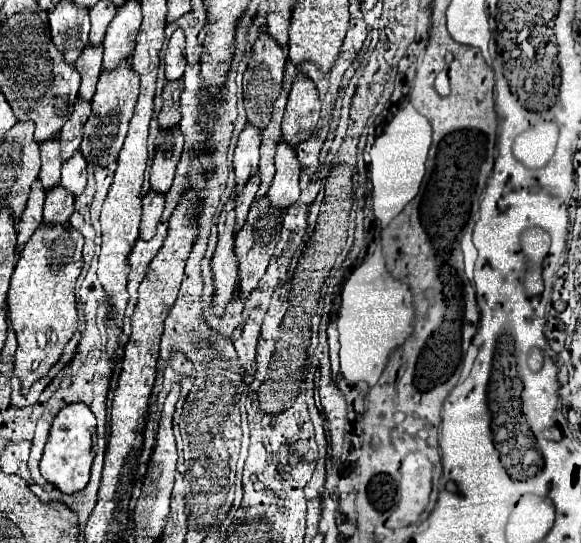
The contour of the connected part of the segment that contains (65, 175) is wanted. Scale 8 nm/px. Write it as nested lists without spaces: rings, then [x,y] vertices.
[[[75,152],[61,168],[61,186],[71,192],[73,196],[83,194],[85,184],[87,184],[87,172],[85,172],[87,164],[81,156],[81,152]]]

